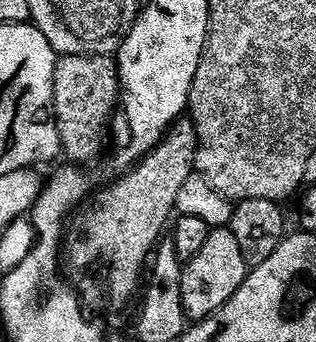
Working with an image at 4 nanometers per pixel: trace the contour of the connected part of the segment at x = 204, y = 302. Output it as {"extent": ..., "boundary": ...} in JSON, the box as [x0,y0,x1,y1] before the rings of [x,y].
{"extent":[181,228,248,322],"boundary":[[[212,228],[209,240],[205,242],[202,251],[183,266],[181,295],[188,318],[196,322],[212,317],[222,305],[229,303],[229,299],[233,299],[241,283],[245,283],[248,272],[245,255],[241,255],[241,247],[237,244],[231,228]]]}

